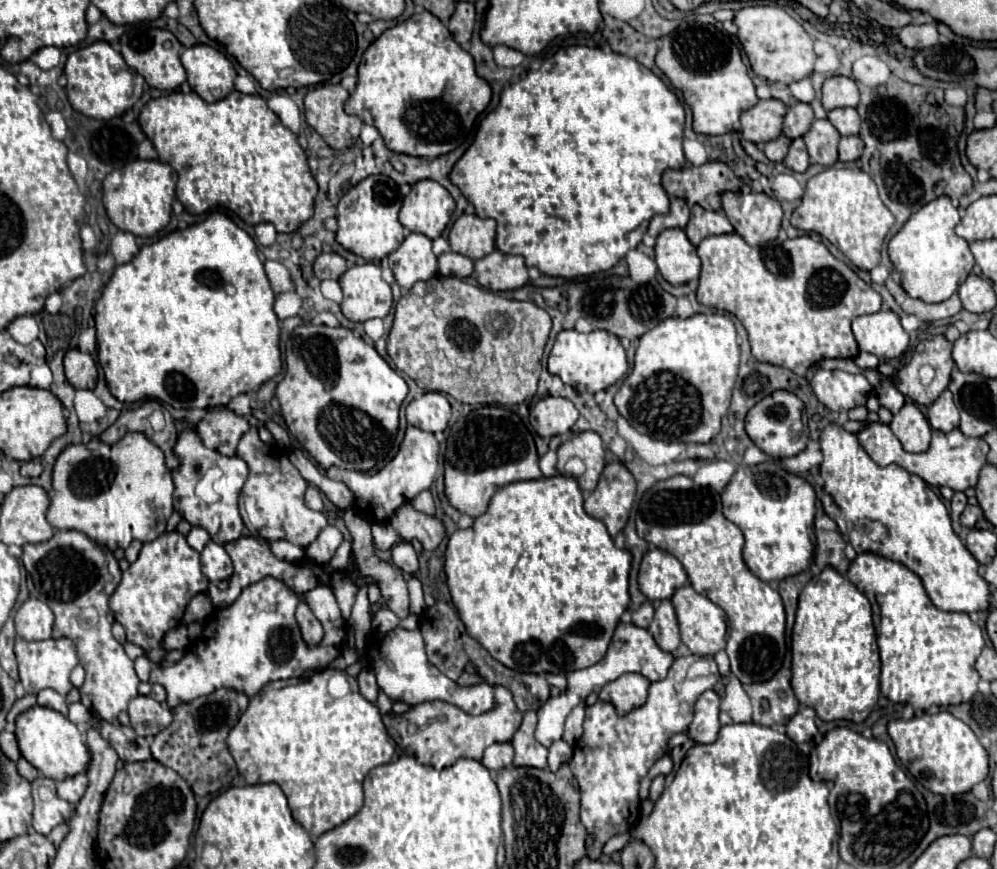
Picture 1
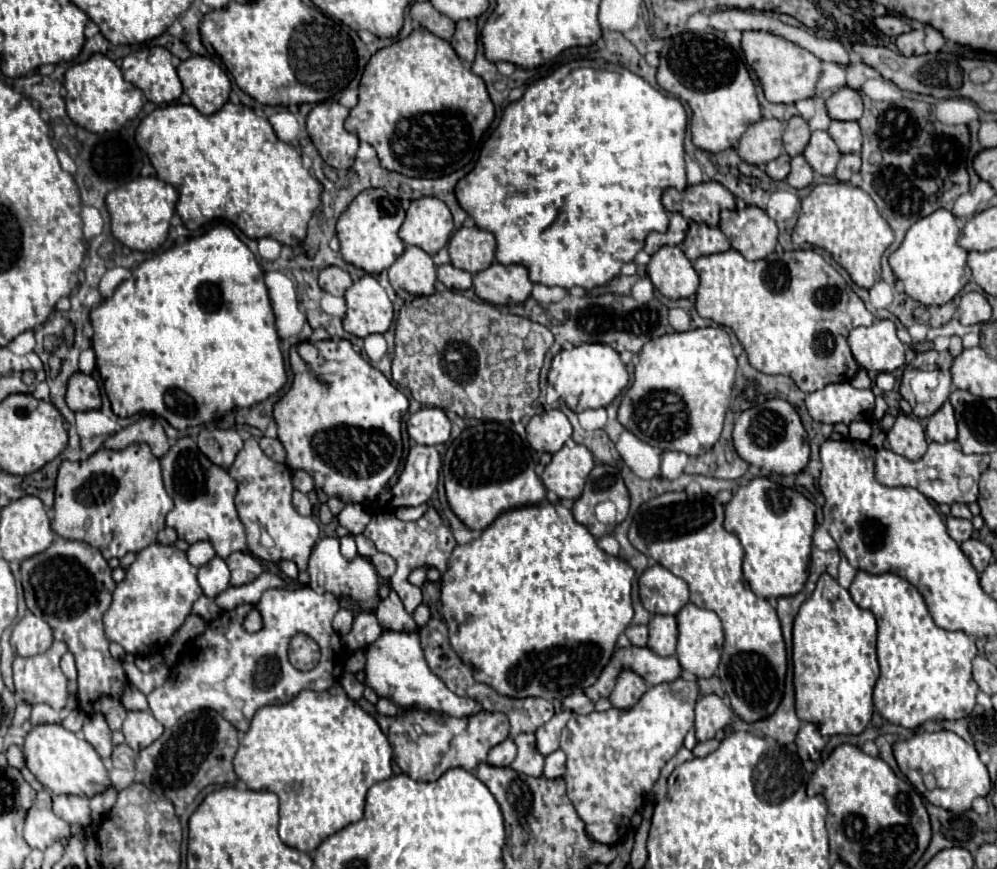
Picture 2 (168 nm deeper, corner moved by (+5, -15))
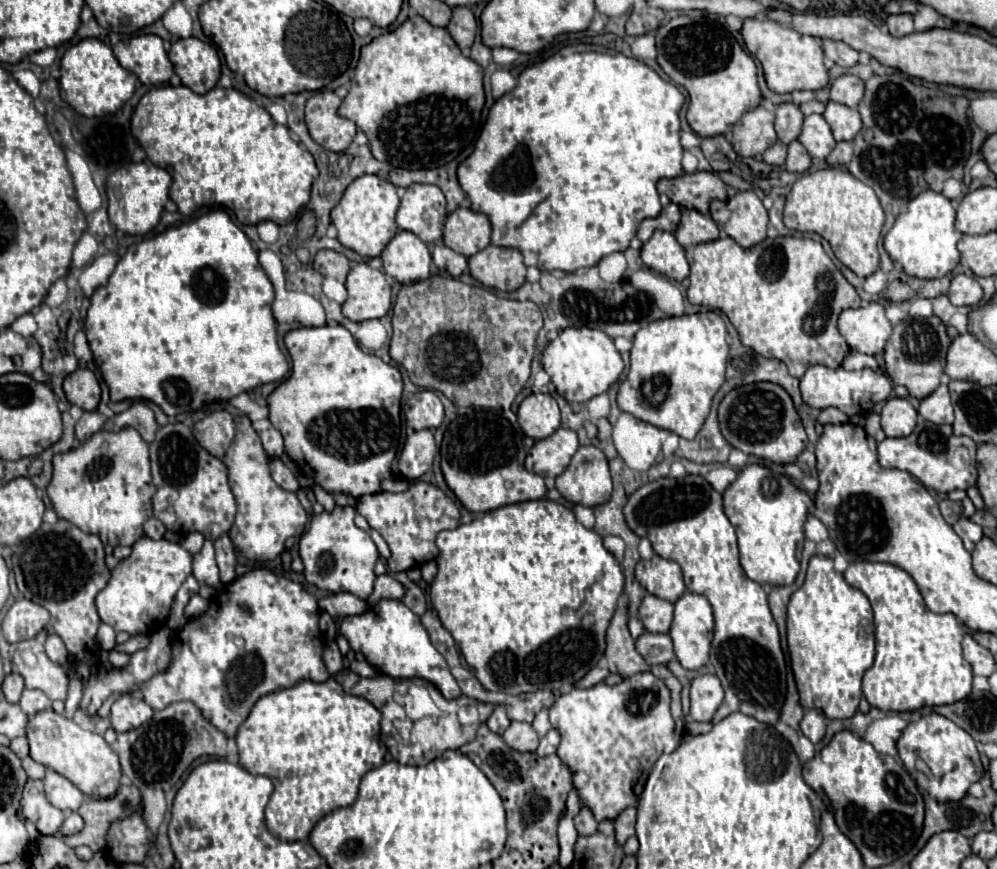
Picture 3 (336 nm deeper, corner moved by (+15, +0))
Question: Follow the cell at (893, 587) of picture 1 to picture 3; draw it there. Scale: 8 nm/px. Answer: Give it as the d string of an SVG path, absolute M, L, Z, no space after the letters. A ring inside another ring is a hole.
M852 562L852 564L848 566L848 570L844 572L844 578L846 578L846 582L848 582L850 586L862 590L862 592L868 596L872 608L874 608L874 624L876 624L876 660L874 660L872 668L866 670L866 674L864 674L862 678L862 692L866 700L870 702L870 706L880 708L880 710L908 712L908 710L918 710L918 708L922 708L922 706L954 704L954 702L958 702L958 700L962 700L964 696L970 694L970 690L972 690L972 666L962 658L962 646L960 646L960 642L962 642L965 632L960 622L956 620L954 614L934 614L934 612L930 612L930 610L926 608L926 604L924 604L924 600L922 600L922 594L920 594L920 590L918 590L916 582L912 580L912 576L910 576L908 572L904 572L902 568L894 566L894 564L884 564L884 562Z

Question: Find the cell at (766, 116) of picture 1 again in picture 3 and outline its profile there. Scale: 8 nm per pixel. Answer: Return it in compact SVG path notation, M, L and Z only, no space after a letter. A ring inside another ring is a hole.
M762 106L746 112L734 124L732 146L740 156L760 158L776 142L778 138L774 132L774 114L764 110Z

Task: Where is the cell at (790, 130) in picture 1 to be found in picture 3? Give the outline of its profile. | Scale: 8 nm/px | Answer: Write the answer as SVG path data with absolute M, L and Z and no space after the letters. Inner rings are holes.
M792 102L780 104L776 108L778 140L784 144L790 144L792 140L796 140L800 136L800 130L802 130L802 120L804 120L804 114L800 112L800 108L796 104L792 104Z

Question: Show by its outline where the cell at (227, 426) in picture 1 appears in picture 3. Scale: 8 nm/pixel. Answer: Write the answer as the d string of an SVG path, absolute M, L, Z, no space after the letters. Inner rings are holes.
M218 410L208 414L204 420L194 424L194 436L202 448L206 448L212 456L224 458L232 438L236 434L234 420L226 410Z

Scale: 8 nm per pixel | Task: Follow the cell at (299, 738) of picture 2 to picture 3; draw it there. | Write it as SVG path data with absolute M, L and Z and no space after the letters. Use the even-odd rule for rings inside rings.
M334 678L320 684L302 680L292 688L262 696L246 722L238 728L236 744L240 766L250 774L264 774L274 782L274 792L266 806L266 826L270 834L288 842L306 840L320 818L336 808L350 806L358 796L362 776L378 768L386 754L386 746L380 738L380 712L366 698L346 694Z

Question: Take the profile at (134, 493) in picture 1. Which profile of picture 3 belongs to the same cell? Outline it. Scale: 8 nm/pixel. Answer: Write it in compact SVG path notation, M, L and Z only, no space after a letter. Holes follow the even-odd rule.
M122 428L120 432L96 432L90 440L80 444L78 448L56 454L54 456L54 474L48 484L48 496L56 514L72 524L76 524L82 532L96 534L102 542L110 546L132 546L138 538L142 538L142 526L152 516L152 496L156 486L150 476L150 458L148 444L134 428Z

